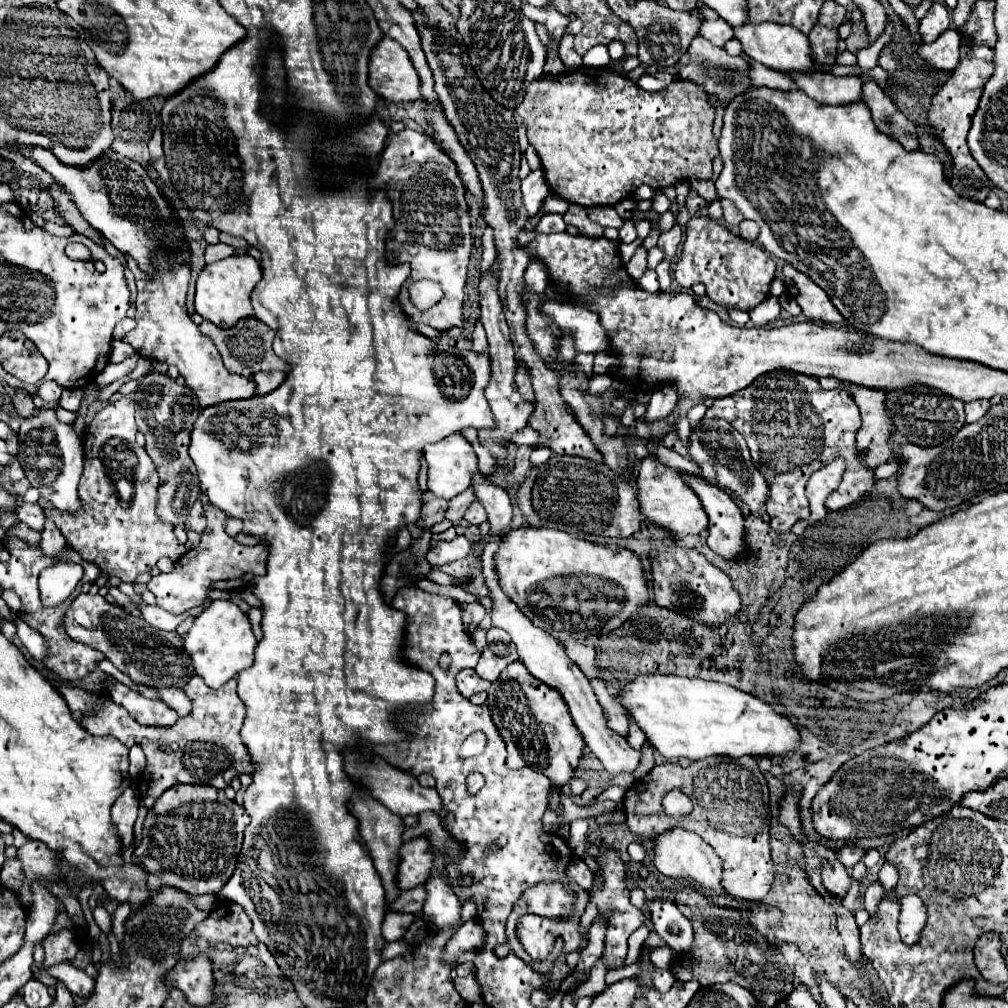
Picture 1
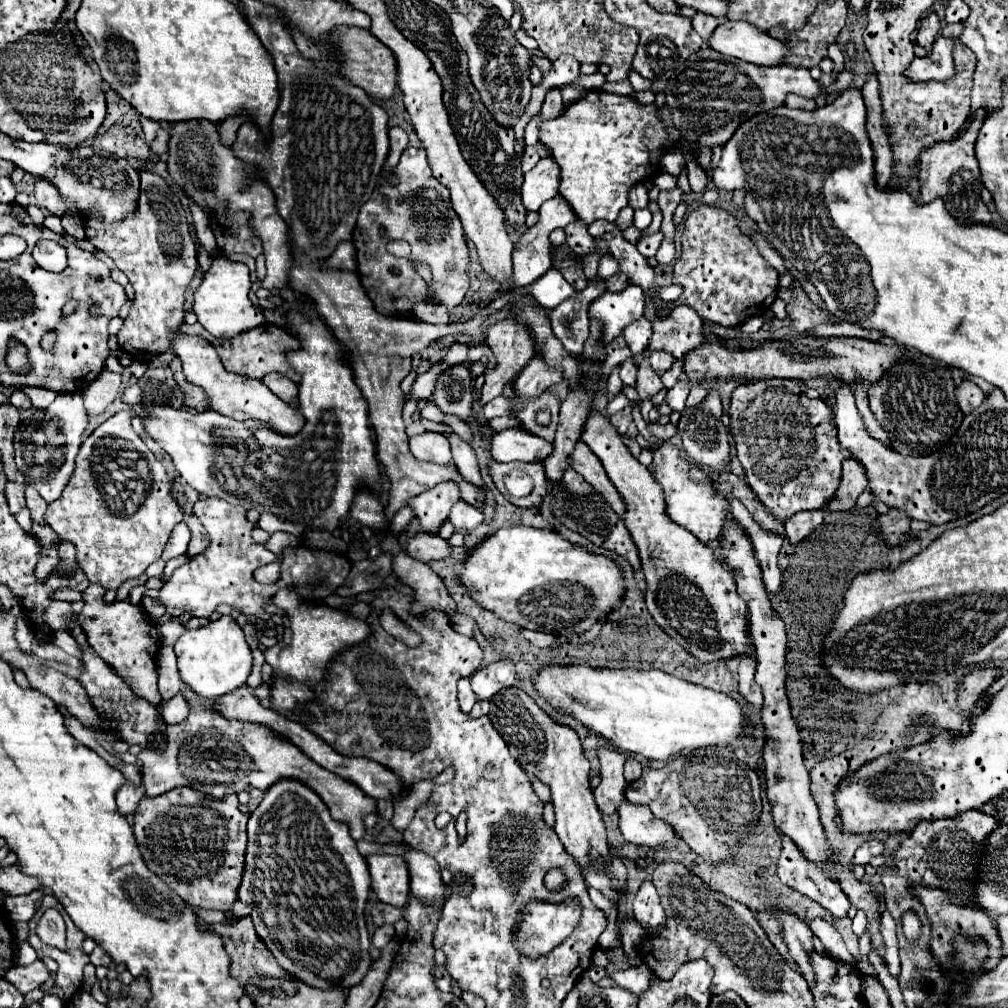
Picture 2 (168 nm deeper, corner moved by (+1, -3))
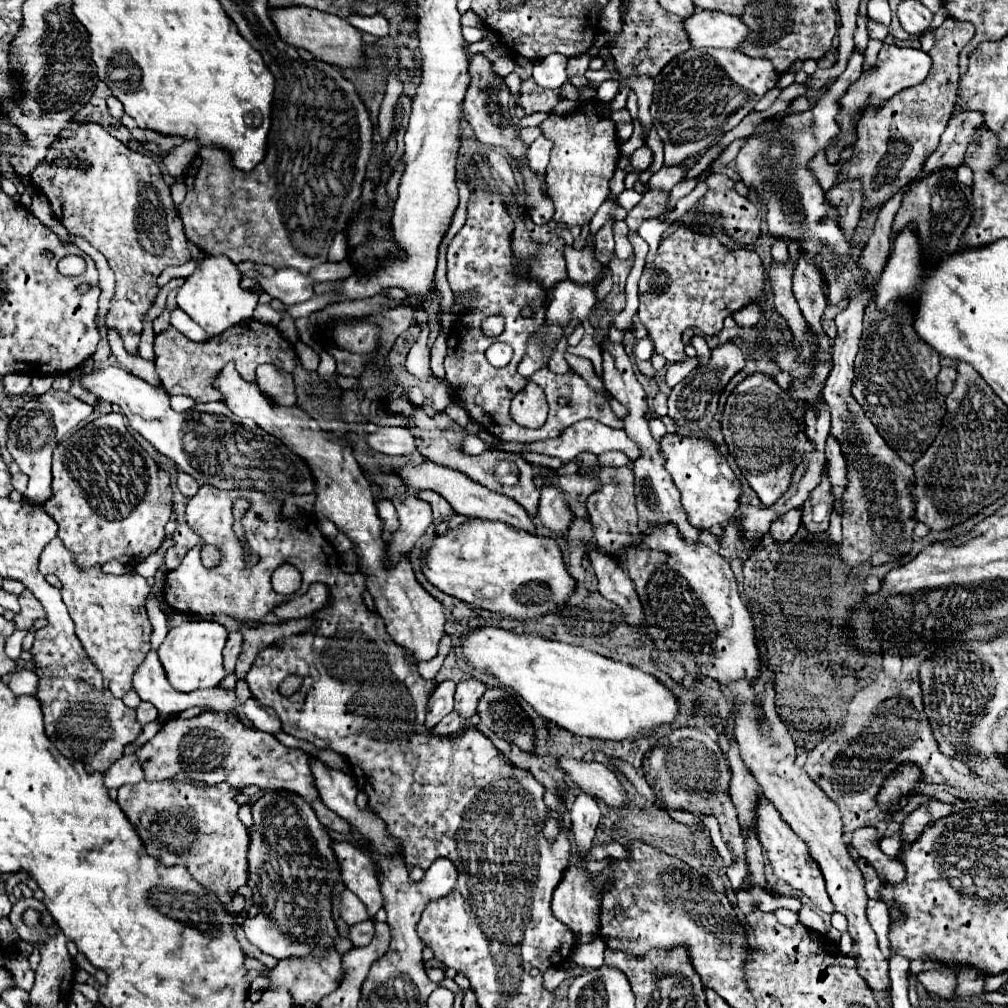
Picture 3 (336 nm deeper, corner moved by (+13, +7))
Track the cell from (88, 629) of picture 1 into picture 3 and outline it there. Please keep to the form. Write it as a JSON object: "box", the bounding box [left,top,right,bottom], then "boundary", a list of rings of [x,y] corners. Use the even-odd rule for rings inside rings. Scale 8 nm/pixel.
{"box":[14,589,44,631],"boundary":[[[30,589],[22,591],[20,597],[20,613],[14,615],[14,621],[16,621],[16,629],[26,629],[26,631],[32,631],[34,627],[34,621],[44,617],[44,609],[40,605],[40,601],[34,597],[34,593],[30,593]]]}

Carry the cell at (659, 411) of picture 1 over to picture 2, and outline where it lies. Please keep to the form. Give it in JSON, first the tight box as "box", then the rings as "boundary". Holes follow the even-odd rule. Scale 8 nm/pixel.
{"box":[666,379,690,413],"boundary":[[[680,379],[680,381],[668,391],[668,395],[666,395],[670,409],[682,413],[682,411],[684,411],[684,403],[686,403],[688,393],[690,393],[690,383],[684,381],[684,379]]]}

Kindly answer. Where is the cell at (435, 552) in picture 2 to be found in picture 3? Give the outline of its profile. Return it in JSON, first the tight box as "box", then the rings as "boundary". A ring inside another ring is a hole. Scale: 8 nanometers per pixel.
{"box":[378,499,400,541],"boundary":[[[382,499],[378,503],[378,515],[382,517],[382,521],[386,521],[386,533],[382,533],[382,537],[386,537],[386,541],[390,541],[392,535],[394,535],[394,529],[400,527],[400,521],[398,521],[398,515],[396,515],[392,501]]]}

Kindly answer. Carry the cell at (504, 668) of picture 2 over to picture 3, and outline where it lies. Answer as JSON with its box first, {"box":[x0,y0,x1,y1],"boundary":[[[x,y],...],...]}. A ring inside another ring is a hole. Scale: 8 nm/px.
{"box":[454,677,488,719],"boundary":[[[474,677],[460,681],[458,687],[456,687],[456,703],[454,703],[456,711],[462,717],[470,719],[476,713],[476,703],[484,695],[486,689],[488,689],[486,683],[482,683],[480,679],[474,679]]]}

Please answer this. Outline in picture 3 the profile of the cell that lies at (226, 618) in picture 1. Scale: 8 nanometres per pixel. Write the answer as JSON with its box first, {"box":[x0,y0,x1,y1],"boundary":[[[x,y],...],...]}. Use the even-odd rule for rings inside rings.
{"box":[158,621,228,691],"boundary":[[[184,621],[182,625],[172,627],[158,649],[168,681],[180,691],[194,691],[218,685],[226,677],[224,657],[222,657],[226,639],[228,639],[228,629],[216,621]]]}

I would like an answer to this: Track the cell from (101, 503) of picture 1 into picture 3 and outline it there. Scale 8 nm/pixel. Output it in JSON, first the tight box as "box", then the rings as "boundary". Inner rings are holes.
{"box":[42,413,172,569],"boundary":[[[120,413],[100,415],[98,419],[86,423],[74,435],[58,443],[52,459],[52,475],[52,497],[42,507],[58,523],[58,537],[74,555],[74,563],[80,569],[100,567],[112,559],[124,563],[124,555],[130,559],[130,563],[140,563],[148,555],[158,551],[166,537],[164,525],[172,515],[170,475],[162,473],[158,463],[128,433],[124,417]]]}

